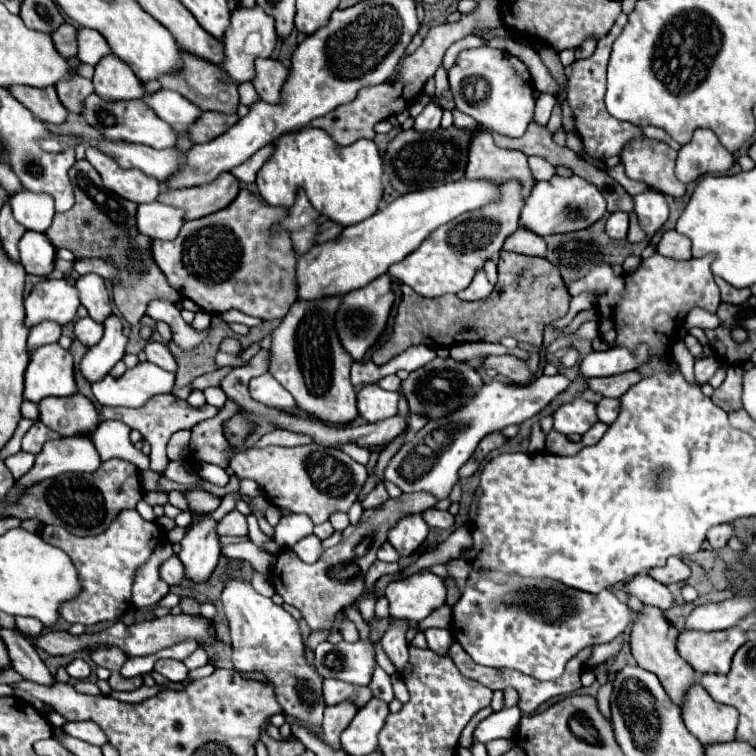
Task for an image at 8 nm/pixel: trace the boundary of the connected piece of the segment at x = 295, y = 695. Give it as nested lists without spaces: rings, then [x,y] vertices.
[[[228,577],[222,591],[222,605],[230,623],[234,667],[240,673],[262,671],[276,687],[276,699],[286,715],[304,725],[320,727],[322,711],[326,707],[322,699],[322,677],[304,657],[304,641],[298,631],[298,621],[240,577]]]

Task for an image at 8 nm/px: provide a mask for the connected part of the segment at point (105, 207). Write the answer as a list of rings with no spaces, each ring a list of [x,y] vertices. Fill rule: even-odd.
[[[86,159],[76,161],[72,169],[68,171],[68,175],[70,175],[70,183],[76,195],[76,203],[70,211],[54,215],[54,221],[50,229],[46,231],[52,245],[70,249],[78,259],[114,257],[112,261],[118,265],[120,275],[122,275],[122,285],[114,289],[114,303],[120,309],[120,315],[130,325],[136,325],[140,321],[140,317],[146,313],[146,307],[152,299],[168,299],[172,303],[178,303],[182,299],[180,293],[166,283],[164,275],[152,261],[152,255],[148,251],[148,245],[152,239],[142,235],[136,229],[134,215],[136,215],[138,205],[108,191],[100,181],[98,171],[92,169]]]

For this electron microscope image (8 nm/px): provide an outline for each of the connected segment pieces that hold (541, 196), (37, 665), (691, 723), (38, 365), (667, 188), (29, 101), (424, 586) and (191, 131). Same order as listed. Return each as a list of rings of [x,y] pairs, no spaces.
[[[554,175],[548,181],[538,181],[526,199],[526,205],[520,215],[520,225],[532,229],[536,235],[552,235],[552,233],[570,233],[578,229],[590,227],[606,213],[606,201],[596,185],[586,179],[572,175],[560,177]]]
[[[2,629],[2,639],[8,647],[8,653],[12,659],[12,669],[18,671],[26,681],[46,685],[46,687],[52,687],[56,683],[54,675],[46,669],[46,665],[38,657],[36,647],[26,637],[16,635],[14,631]]]
[[[700,685],[688,691],[682,719],[686,729],[704,745],[728,743],[736,737],[738,711],[734,707],[716,703]]]
[[[58,343],[38,347],[28,363],[24,377],[24,399],[40,403],[44,397],[76,395],[74,359]]]
[[[648,137],[636,139],[628,143],[620,159],[630,179],[646,181],[650,187],[664,195],[682,197],[686,193],[686,185],[674,175],[676,151],[666,143]]]
[[[10,87],[10,91],[24,107],[28,107],[44,123],[62,125],[68,117],[68,111],[60,103],[54,87],[42,87],[42,89]]]
[[[422,569],[402,581],[390,583],[386,599],[390,601],[390,617],[418,623],[444,605],[446,585],[438,575]]]
[[[206,111],[202,113],[190,127],[188,127],[188,139],[192,143],[206,143],[228,131],[238,121],[238,115],[224,115]]]

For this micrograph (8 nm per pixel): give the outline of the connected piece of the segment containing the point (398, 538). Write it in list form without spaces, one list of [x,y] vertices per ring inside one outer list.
[[[404,515],[392,531],[388,531],[388,541],[400,555],[410,555],[416,551],[428,535],[428,525],[424,523],[422,515]]]

